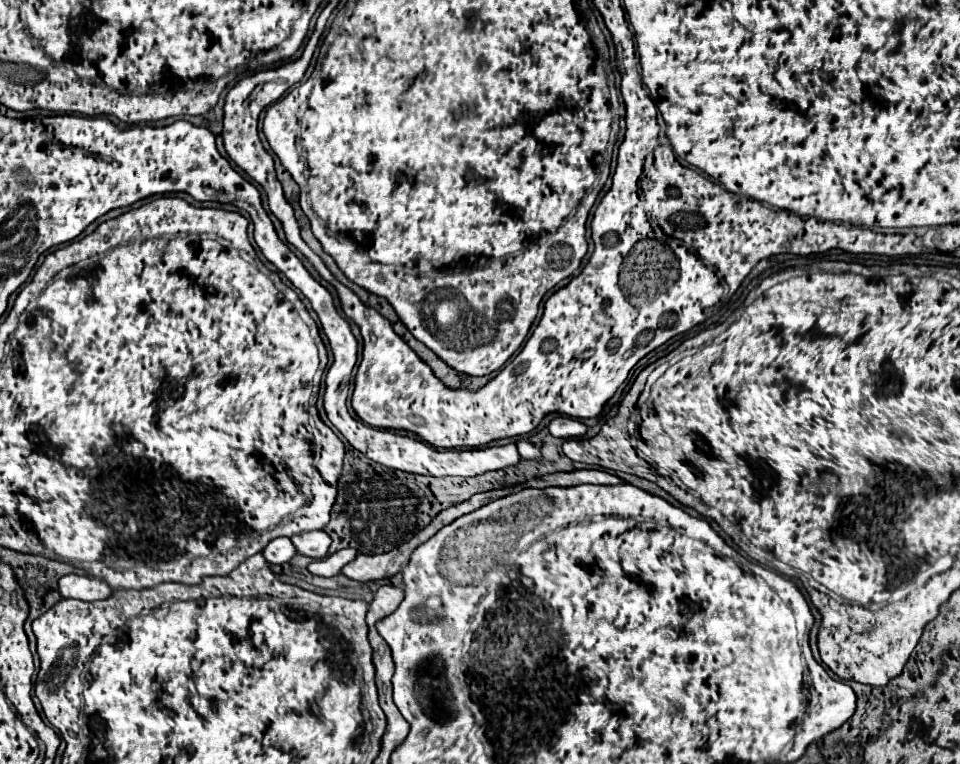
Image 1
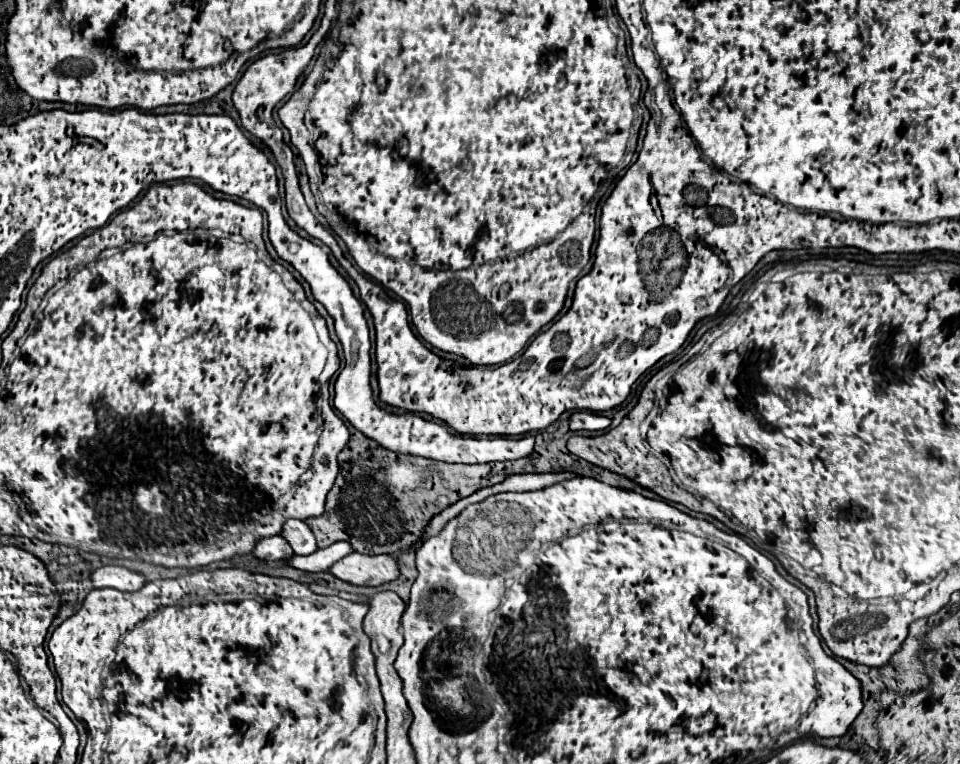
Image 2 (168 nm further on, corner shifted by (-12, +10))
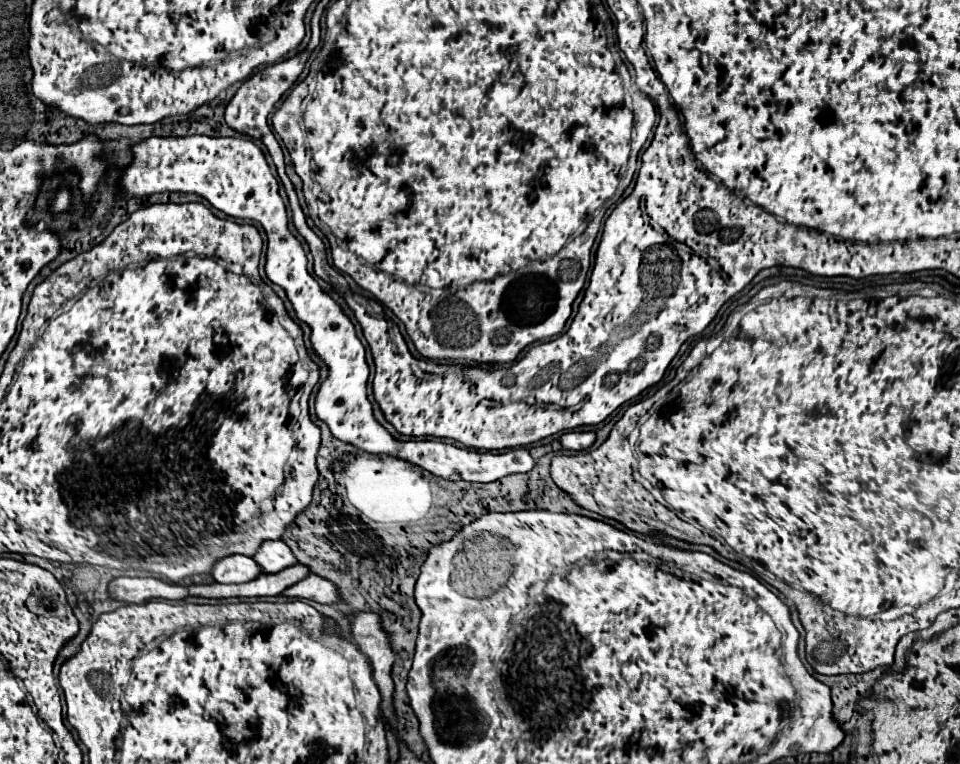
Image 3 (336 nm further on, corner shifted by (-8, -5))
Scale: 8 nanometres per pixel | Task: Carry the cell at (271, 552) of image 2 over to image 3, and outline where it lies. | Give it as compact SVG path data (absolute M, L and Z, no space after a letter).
M230 555L214 563L210 575L216 583L246 583L260 575L260 567L252 557Z

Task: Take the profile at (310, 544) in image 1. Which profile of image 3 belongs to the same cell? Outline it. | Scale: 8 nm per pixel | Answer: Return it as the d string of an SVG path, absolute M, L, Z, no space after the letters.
M280 539L278 541L266 541L258 549L254 559L258 561L258 567L262 567L262 573L276 573L276 571L296 563L296 557L288 549L288 545L282 543Z

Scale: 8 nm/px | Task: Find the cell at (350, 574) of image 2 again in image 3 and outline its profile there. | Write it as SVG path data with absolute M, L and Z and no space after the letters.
M308 575L306 579L294 583L294 587L288 587L282 595L292 599L310 599L310 601L326 603L326 605L334 605L340 597L338 589L330 581L320 579L318 575Z

